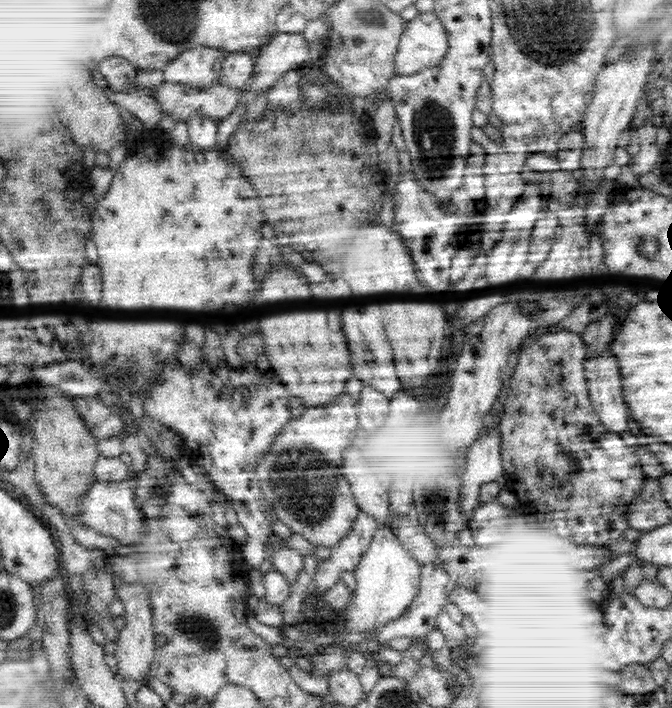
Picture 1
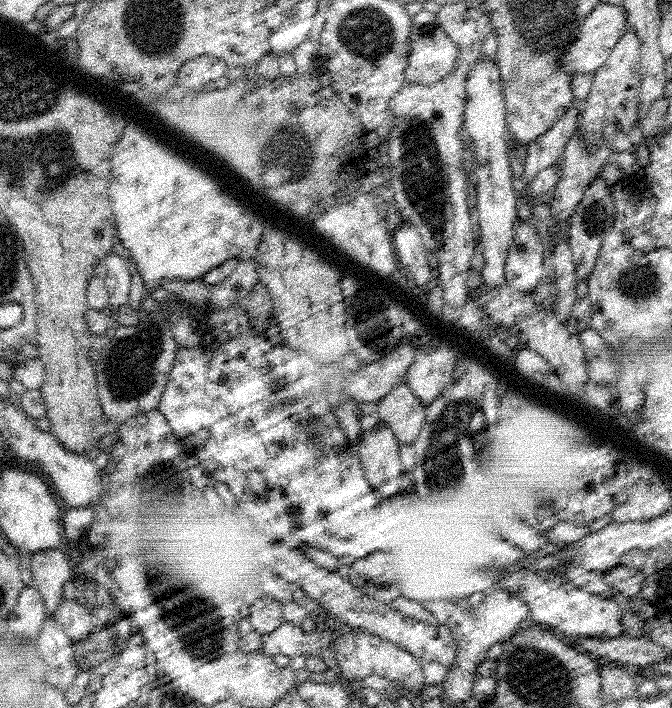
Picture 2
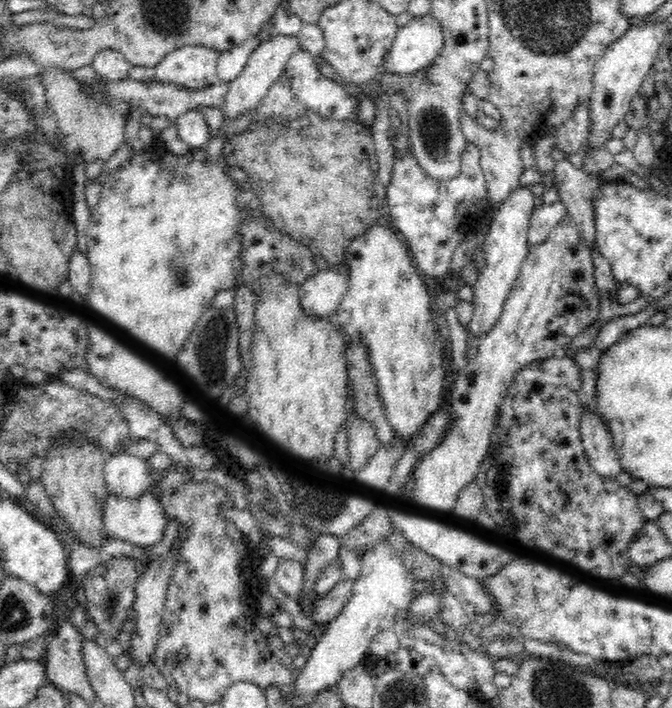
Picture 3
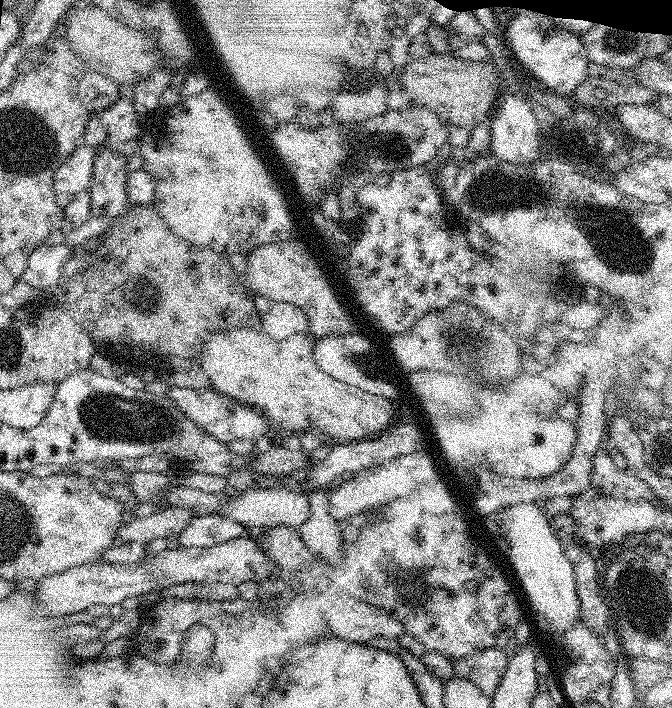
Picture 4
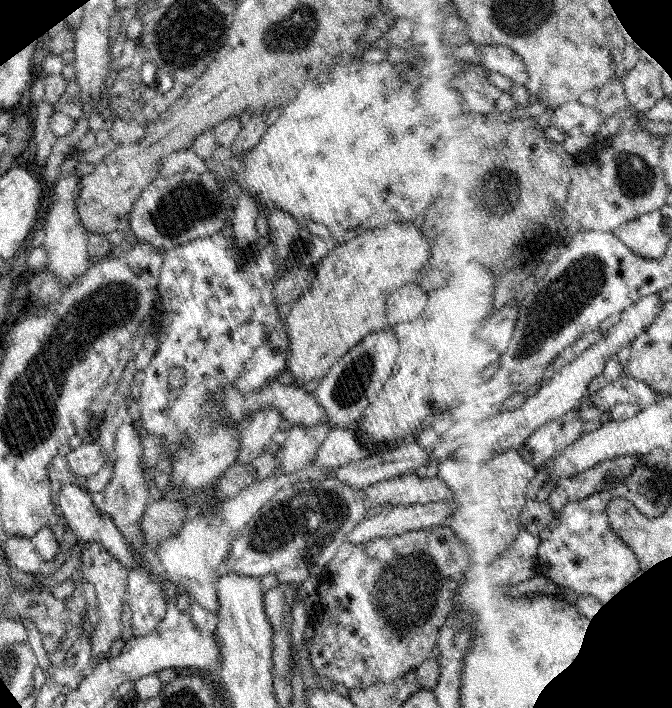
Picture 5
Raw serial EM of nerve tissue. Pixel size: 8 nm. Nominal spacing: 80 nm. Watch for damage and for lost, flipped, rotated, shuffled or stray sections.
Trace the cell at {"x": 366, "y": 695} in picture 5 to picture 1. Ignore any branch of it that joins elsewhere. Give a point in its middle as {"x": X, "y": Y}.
{"x": 649, "y": 510}

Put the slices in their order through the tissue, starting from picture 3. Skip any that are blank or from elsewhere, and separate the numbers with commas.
3, 1, 4, 5, 2

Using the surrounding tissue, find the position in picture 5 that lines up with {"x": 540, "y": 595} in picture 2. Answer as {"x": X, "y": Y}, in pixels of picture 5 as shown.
{"x": 246, "y": 670}

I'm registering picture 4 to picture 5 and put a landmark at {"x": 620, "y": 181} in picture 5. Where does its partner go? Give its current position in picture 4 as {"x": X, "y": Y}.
{"x": 24, "y": 350}

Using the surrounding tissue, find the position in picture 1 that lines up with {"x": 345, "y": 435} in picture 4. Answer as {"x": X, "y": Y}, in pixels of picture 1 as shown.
{"x": 436, "y": 324}

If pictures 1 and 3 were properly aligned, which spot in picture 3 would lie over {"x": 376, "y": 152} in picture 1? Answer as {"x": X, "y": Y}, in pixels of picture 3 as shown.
{"x": 373, "y": 145}

